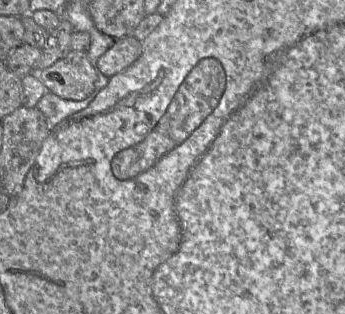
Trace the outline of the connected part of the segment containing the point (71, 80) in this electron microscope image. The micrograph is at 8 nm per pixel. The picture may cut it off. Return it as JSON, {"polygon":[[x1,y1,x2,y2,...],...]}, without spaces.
{"polygon":[[72,50,65,57,37,73,48,92,62,99,81,101,94,90,97,80,97,69,89,61,86,51]]}

